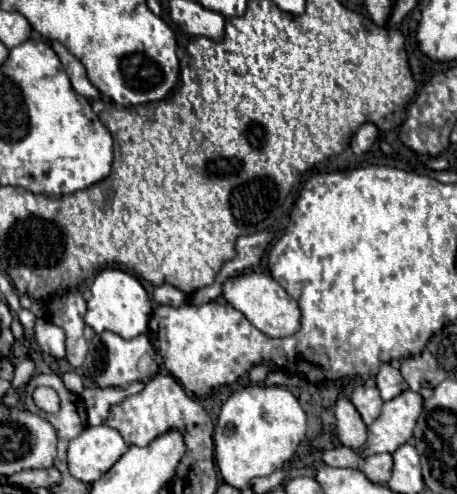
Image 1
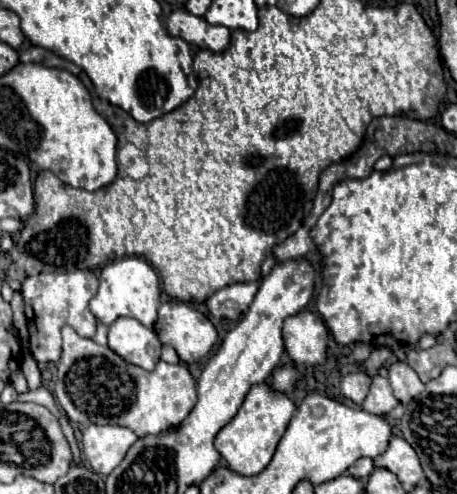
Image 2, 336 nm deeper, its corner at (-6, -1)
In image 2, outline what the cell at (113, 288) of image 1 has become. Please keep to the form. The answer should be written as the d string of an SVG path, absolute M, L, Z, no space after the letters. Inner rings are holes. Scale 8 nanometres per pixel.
M128 256L122 260L114 260L102 268L100 286L96 296L90 300L90 312L98 322L110 326L116 318L128 316L136 318L142 326L152 328L156 322L156 312L160 306L160 282L156 272L148 266L146 260L138 256Z

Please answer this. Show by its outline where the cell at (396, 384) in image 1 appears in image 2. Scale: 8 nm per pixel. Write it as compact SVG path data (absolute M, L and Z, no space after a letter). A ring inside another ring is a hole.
M394 362L388 368L388 380L392 384L394 396L402 404L408 404L414 396L418 396L424 390L424 384L420 382L418 374L406 362Z

